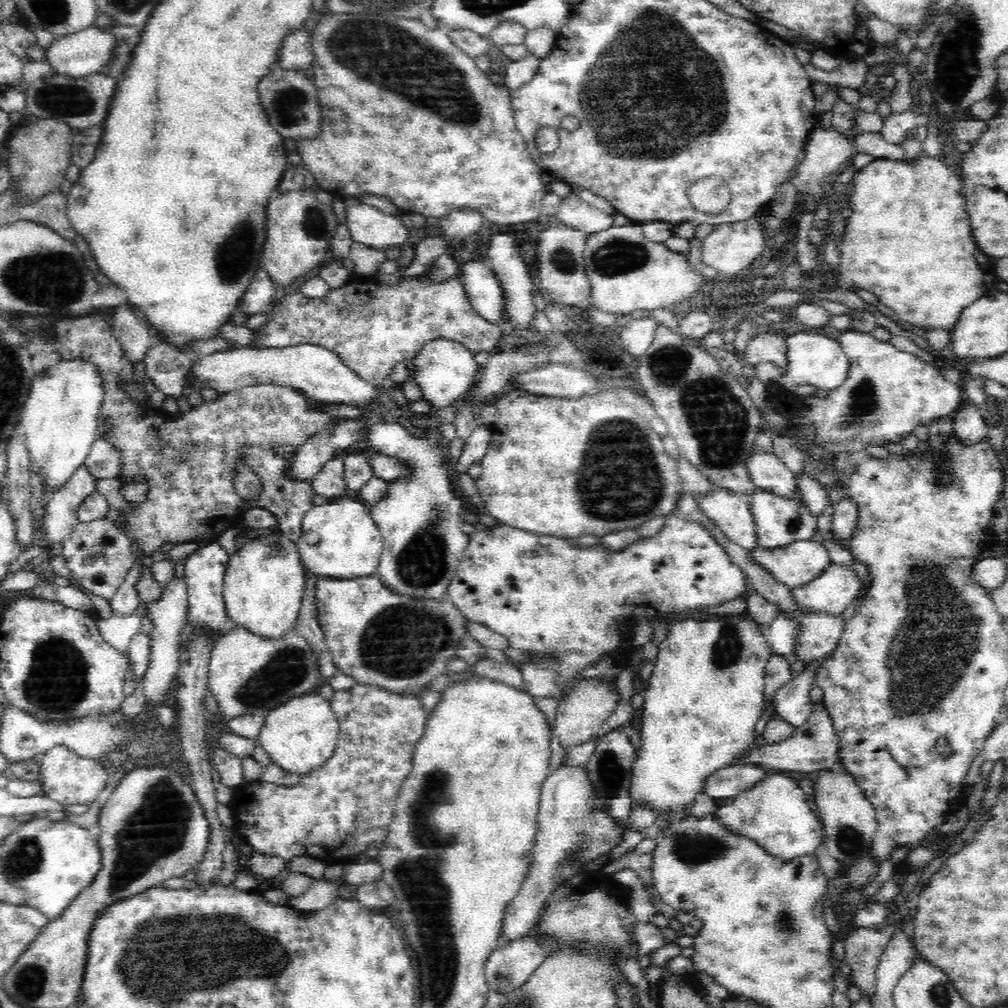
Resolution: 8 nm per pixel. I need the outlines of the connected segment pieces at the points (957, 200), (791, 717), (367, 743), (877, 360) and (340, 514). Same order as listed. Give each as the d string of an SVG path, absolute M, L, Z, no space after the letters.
M926 156L919 165L910 167L904 161L892 160L889 158L874 159L868 165L859 169L854 178L851 180L852 190L849 194L849 205L851 206L852 216L846 222L846 236L844 236L844 244L842 244L842 266L839 268L841 272L841 282L836 288L845 288L854 284L866 292L872 292L877 300L880 300L884 306L888 306L893 310L904 322L909 322L928 330L946 330L948 333L954 332L954 328L958 326L958 320L962 316L962 312L974 304L974 301L982 298L996 286L996 268L991 261L991 257L984 254L971 235L971 221L967 213L965 205L965 197L962 191L961 171L954 167L950 162L945 163L936 157Z
M821 658L811 662L809 666L804 666L802 674L777 690L774 694L774 704L779 718L790 722L795 727L806 724L815 708L810 692L815 686L818 670L822 668L824 662L825 658Z
M358 683L348 690L334 693L330 704L337 716L340 734L334 756L322 768L310 772L304 776L303 782L292 788L260 778L233 789L229 805L234 818L234 831L243 842L252 846L253 852L285 859L312 854L330 860L348 853L364 853L370 842L377 842L379 850L389 835L396 797L413 769L415 746L424 734L430 713L424 712L420 700L378 686Z
M847 330L837 340L850 359L850 374L848 374L846 384L842 384L842 388L838 388L838 390L829 391L826 400L817 398L817 395L800 398L800 401L804 401L804 405L806 405L805 416L809 420L813 420L819 428L817 442L834 454L843 451L854 453L865 449L868 443L877 443L881 446L884 446L886 442L899 444L899 440L914 432L916 426L920 426L920 424L928 426L938 416L954 415L954 412L962 405L963 392L958 383L946 380L936 369L933 369L918 356L902 352L889 342L876 340L867 332Z
M346 497L330 501L325 505L316 505L306 512L302 520L302 538L296 542L304 567L313 576L322 576L334 580L356 580L370 578L377 574L383 556L384 543L378 525L369 511L370 507L360 500Z

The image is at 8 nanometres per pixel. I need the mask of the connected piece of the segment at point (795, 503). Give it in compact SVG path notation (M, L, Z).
M760 490L753 497L751 506L752 513L754 513L754 523L756 523L758 544L766 550L784 548L784 546L798 542L798 540L810 540L818 526L817 519L811 515L809 509L800 499L781 498Z

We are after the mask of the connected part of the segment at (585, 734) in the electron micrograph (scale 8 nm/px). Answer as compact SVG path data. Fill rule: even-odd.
M595 678L580 680L580 686L574 688L571 696L560 703L556 710L553 733L562 748L566 751L580 744L592 742L598 736L606 717L615 709L618 700L620 696L616 689L615 679L612 681Z

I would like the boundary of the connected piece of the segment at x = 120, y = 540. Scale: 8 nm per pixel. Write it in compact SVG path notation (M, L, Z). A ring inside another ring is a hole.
M105 518L78 524L74 534L70 534L62 542L60 552L72 578L94 596L102 596L108 602L120 590L128 572L138 560L131 540L126 536L120 522Z

